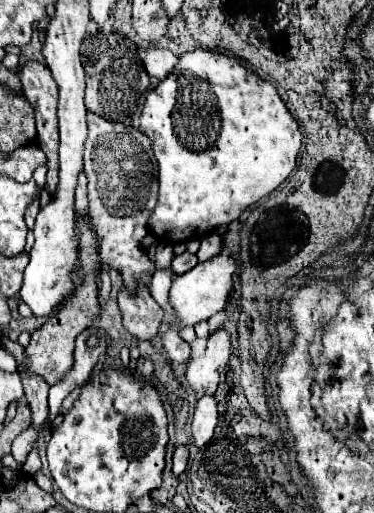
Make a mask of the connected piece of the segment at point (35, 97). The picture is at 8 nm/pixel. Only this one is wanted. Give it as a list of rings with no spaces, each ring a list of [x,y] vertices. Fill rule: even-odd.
[[[29,60],[23,66],[21,84],[23,84],[23,88],[21,88],[23,96],[35,108],[35,118],[37,118],[37,144],[47,154],[47,168],[49,168],[49,172],[47,172],[47,190],[51,194],[55,194],[57,170],[59,170],[59,164],[57,164],[57,148],[59,148],[59,134],[57,134],[57,96],[59,94],[57,94],[57,84],[51,78],[51,70],[45,64],[35,62],[35,60]]]

